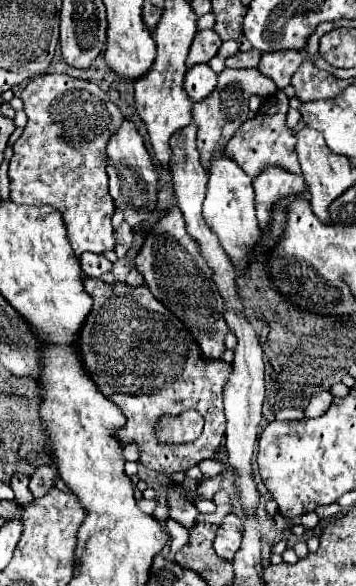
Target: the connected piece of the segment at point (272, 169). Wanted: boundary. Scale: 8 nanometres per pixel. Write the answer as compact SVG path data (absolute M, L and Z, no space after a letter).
M267 166L255 180L255 208L257 208L257 220L261 228L267 228L271 216L269 210L273 202L277 202L281 196L297 194L305 188L305 180L301 174L293 174L289 170L281 170L281 166Z

